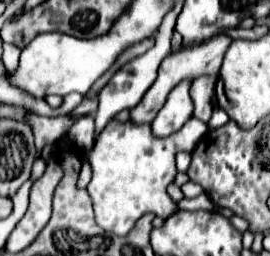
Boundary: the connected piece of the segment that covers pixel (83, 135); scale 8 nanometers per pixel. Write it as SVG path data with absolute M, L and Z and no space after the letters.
M85 116L85 118L81 118L79 122L73 124L71 140L81 144L83 150L91 150L93 142L95 142L95 122L93 122L93 116Z

